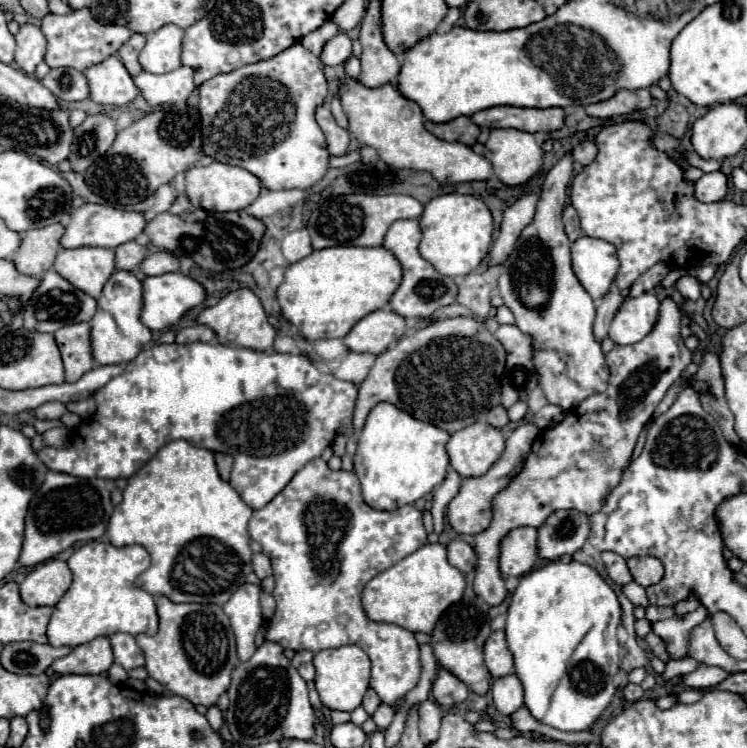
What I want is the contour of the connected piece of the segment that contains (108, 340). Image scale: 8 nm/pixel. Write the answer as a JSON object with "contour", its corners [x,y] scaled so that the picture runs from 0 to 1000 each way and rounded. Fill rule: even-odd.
{"contour":[[[153,362],[131,397],[131,416],[120,429],[126,448],[126,483],[131,488],[161,488],[177,483],[193,464],[203,459],[203,443],[187,429],[190,418],[190,378],[174,362]]]}

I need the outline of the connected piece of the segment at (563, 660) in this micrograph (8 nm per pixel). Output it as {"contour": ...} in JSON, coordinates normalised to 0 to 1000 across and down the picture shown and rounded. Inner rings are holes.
{"contour":[[[739,750],[739,753],[696,771],[696,782],[685,793],[685,803],[680,811],[677,857],[688,876],[691,902],[701,918],[701,943],[710,945],[710,953],[720,964],[726,964],[728,969],[739,969],[750,977],[782,977],[817,943],[817,937],[825,926],[822,902],[827,900],[830,892],[826,841],[831,834],[831,824],[833,814],[822,787],[809,777],[809,771],[795,758],[790,758],[784,753]],[[723,886],[744,886],[747,892],[744,892],[744,897],[726,897],[728,902],[723,902]]]}

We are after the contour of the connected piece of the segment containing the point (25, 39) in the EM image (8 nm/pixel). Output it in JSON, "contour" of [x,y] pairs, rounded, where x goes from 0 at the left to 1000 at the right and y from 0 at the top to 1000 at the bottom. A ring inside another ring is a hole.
{"contour":[[[43,31],[27,33],[27,41],[21,44],[21,84],[29,95],[46,98],[48,87],[59,79],[62,71],[62,49],[56,47],[56,39]]]}

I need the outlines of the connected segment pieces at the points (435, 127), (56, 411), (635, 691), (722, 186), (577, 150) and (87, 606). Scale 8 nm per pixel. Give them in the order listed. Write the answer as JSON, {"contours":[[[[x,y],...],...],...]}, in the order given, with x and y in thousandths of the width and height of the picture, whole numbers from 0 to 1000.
{"contours":[[[[613,156],[613,159],[605,159],[600,164],[570,162],[568,167],[578,180],[584,180],[594,189],[616,189],[621,194],[635,194],[640,180],[643,180],[643,170],[635,167],[629,162],[629,156]]],[[[59,539],[46,552],[48,552],[48,560],[80,560],[88,549],[91,547],[86,539]]],[[[841,913],[838,918],[835,918],[835,934],[838,937],[854,937],[854,934],[859,934],[862,932],[862,921],[857,918],[857,916],[849,916],[849,913]]],[[[967,229],[942,231],[932,242],[932,263],[934,263],[934,269],[942,269],[942,271],[964,269],[964,266],[972,263],[972,255],[975,255],[975,234],[967,231]]],[[[782,189],[774,197],[768,197],[768,202],[766,202],[766,213],[771,218],[771,226],[784,223],[787,218],[793,218],[795,210],[798,210],[798,197],[795,197],[793,189]]],[[[120,723],[104,731],[91,747],[99,777],[86,798],[75,806],[64,833],[64,860],[72,865],[104,865],[134,849],[150,846],[206,849],[212,844],[212,820],[206,798],[182,785],[182,771],[201,758],[201,739],[190,729],[153,731],[145,723]]]]}

